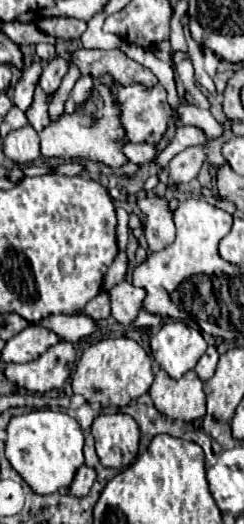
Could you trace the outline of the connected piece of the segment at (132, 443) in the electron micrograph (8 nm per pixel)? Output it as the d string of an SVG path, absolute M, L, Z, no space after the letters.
M101 414L93 420L91 432L103 466L123 470L137 458L139 428L129 414Z

